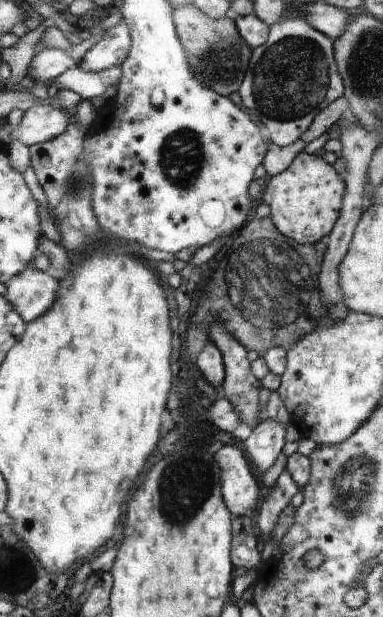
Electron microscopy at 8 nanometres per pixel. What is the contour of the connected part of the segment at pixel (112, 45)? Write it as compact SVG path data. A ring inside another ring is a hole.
M124 17L117 22L112 22L101 38L85 53L85 57L80 61L78 67L89 72L100 72L112 66L121 66L131 48L129 31L128 22L124 20Z

